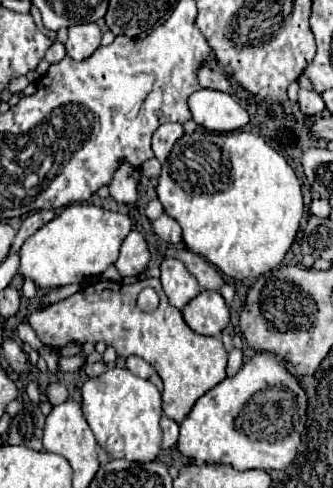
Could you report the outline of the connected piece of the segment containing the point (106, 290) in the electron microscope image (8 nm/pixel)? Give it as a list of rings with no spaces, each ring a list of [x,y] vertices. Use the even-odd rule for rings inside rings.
[[[142,279],[136,281],[134,285],[124,285],[124,283],[114,283],[114,281],[98,281],[94,285],[88,285],[84,289],[80,289],[76,295],[62,299],[58,303],[52,303],[36,313],[32,313],[28,317],[28,323],[32,325],[32,329],[36,331],[38,339],[52,349],[58,349],[62,345],[66,345],[68,341],[74,343],[98,343],[104,341],[106,345],[114,345],[116,353],[120,357],[130,357],[130,355],[138,355],[144,361],[148,361],[156,373],[160,375],[162,383],[164,383],[164,391],[162,391],[162,411],[164,415],[168,415],[170,419],[174,419],[176,423],[182,423],[182,419],[186,419],[186,415],[192,411],[194,403],[212,387],[216,387],[222,379],[226,379],[226,361],[228,361],[228,353],[222,345],[222,341],[218,337],[204,337],[194,333],[182,319],[182,313],[172,307],[162,291],[160,279]],[[144,287],[154,287],[156,293],[160,295],[160,305],[154,313],[142,313],[136,307],[136,297]]]

